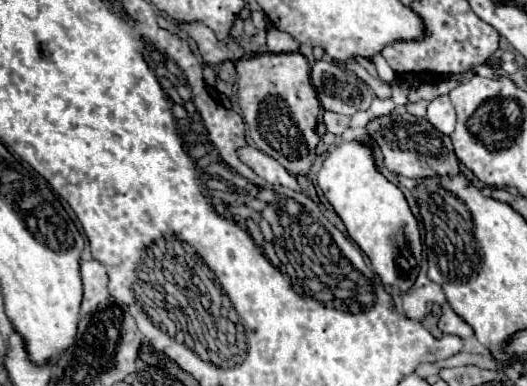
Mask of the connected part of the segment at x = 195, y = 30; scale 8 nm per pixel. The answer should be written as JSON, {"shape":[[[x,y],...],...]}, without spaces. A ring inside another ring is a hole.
{"shape":[[[176,21],[176,25],[180,27],[180,31],[184,31],[190,39],[196,41],[198,51],[200,51],[202,59],[208,65],[218,65],[218,63],[222,63],[226,59],[232,59],[232,51],[228,49],[228,45],[218,41],[216,35],[212,33],[212,29],[206,27],[204,23],[200,23],[200,21],[192,21],[192,23]]]}

